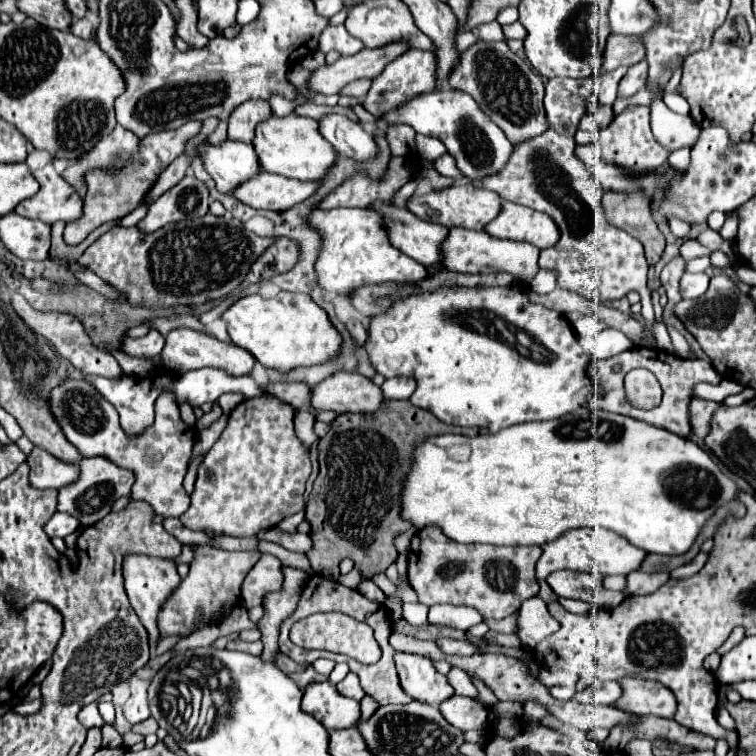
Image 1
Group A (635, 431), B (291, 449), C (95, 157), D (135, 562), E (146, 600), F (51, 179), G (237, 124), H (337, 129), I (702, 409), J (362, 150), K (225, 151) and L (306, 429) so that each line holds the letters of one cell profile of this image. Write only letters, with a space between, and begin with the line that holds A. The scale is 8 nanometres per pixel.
A
B
C
D E
F
G
H J
I
K
L

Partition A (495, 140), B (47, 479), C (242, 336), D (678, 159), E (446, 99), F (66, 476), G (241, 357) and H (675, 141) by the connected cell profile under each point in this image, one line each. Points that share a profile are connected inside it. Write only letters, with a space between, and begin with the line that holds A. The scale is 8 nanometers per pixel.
A E
B F
C
D
G
H

